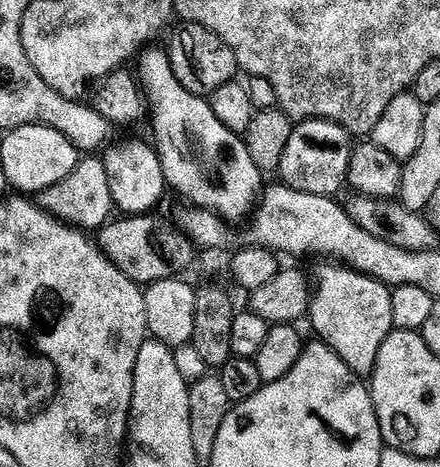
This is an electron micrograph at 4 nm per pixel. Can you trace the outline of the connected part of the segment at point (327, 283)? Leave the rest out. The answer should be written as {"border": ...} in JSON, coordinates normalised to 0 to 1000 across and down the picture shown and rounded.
{"border":[[[752,567],[743,582],[720,597],[720,625],[707,642],[707,672],[702,694],[718,709],[723,732],[743,741],[805,803],[841,807],[852,797],[857,782],[857,756],[866,756],[866,739],[875,739],[875,722],[884,722],[895,702],[893,645],[889,642],[891,617],[875,606],[861,606],[855,597],[841,597],[834,589],[818,589],[777,567]]]}

